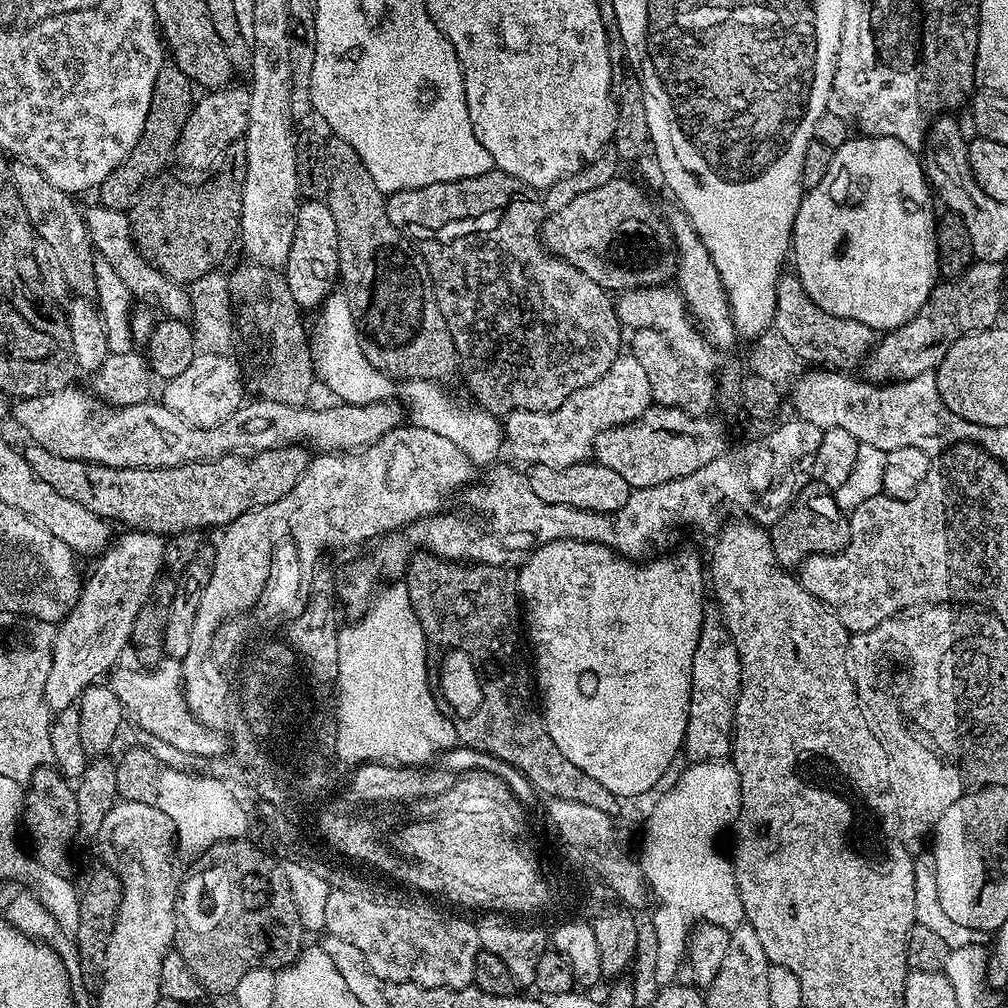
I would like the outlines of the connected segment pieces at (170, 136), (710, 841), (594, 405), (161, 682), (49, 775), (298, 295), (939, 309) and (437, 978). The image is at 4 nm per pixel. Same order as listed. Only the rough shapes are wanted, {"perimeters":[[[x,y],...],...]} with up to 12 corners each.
{"perimeters":[[[177,64],[154,78],[150,114],[130,154],[98,189],[110,210],[174,160],[194,85]],[[729,761],[689,765],[655,804],[638,863],[653,897],[654,978],[677,977],[697,924],[745,910],[714,849],[735,823]],[[631,354],[553,412],[503,421],[525,465],[574,466],[653,407]],[[181,661],[117,667],[110,687],[149,737],[191,756]],[[55,767],[34,770],[26,826],[41,866],[72,880],[76,789]],[[323,199],[297,207],[282,273],[301,310],[340,274],[338,226]],[[1000,264],[937,283],[866,357],[873,384],[940,367],[961,336],[993,327]],[[326,898],[327,935],[378,978],[467,988],[475,923],[428,904]]]}

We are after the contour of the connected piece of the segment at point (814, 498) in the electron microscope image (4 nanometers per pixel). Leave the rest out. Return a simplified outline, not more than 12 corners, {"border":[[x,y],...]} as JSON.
{"border":[[809,482],[771,525],[782,567],[832,556],[849,517],[825,484]]}

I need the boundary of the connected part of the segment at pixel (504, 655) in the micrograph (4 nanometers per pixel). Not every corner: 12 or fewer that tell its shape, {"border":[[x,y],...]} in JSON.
{"border":[[432,550],[406,583],[463,747],[545,797],[621,797],[554,746],[528,689],[517,573]]}

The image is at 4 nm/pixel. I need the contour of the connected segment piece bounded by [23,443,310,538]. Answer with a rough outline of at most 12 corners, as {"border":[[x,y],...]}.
{"border":[[29,443],[30,470],[103,520],[220,530],[298,486],[307,447],[111,468]]}

